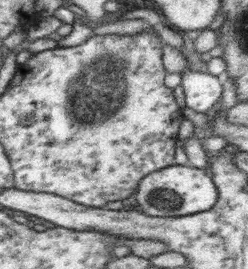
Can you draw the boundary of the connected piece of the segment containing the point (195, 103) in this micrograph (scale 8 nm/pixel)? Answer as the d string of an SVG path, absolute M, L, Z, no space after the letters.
M186 71L181 76L186 106L194 112L212 116L222 99L223 78L207 71Z

